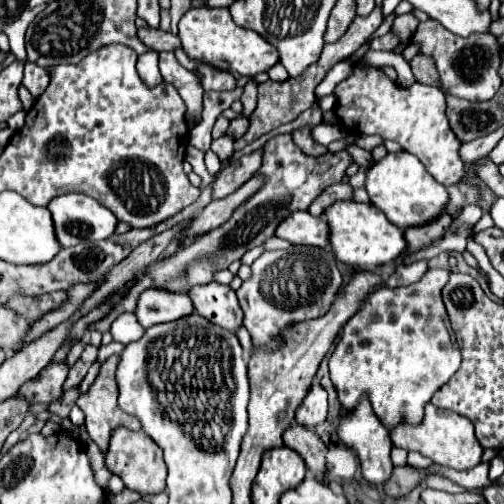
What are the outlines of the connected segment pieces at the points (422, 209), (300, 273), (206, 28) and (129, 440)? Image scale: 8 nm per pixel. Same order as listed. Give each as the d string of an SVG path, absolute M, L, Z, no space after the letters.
M409 152L387 154L383 160L375 162L371 170L367 170L365 190L369 192L371 202L385 212L385 216L397 224L399 228L417 228L437 220L449 206L449 194L443 184L433 180L433 176L425 170L425 166Z
M291 246L289 250L263 252L251 266L253 276L237 290L239 304L245 312L245 328L255 348L273 352L285 344L281 332L297 322L323 316L343 286L335 256L327 248Z
M193 8L179 22L179 38L183 42L183 50L191 58L199 58L209 62L211 66L227 72L237 72L241 76L253 78L259 72L267 72L279 62L279 52L265 42L255 32L249 32L233 22L227 8Z
M117 428L113 430L109 438L109 448L105 454L105 466L111 470L111 474L119 476L129 490L135 490L139 494L159 494L165 490L165 462L161 456L161 448L143 432L133 432L129 428Z

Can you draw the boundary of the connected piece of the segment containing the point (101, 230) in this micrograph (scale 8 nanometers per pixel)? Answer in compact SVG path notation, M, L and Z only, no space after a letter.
M87 194L57 196L57 198L51 200L49 210L53 214L57 240L61 242L63 248L77 246L79 242L85 242L85 240L105 240L105 238L111 238L113 232L115 232L115 226L119 222L109 208L105 208L103 204L99 204L95 198L91 198Z

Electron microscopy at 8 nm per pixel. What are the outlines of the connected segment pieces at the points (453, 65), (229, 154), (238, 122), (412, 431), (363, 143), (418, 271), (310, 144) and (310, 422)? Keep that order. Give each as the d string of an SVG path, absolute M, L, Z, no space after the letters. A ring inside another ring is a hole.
M427 20L417 26L417 32L413 34L413 42L421 44L423 54L435 58L437 70L441 74L443 90L449 92L451 96L471 102L483 102L497 94L501 84L501 78L497 76L497 68L501 64L499 60L501 46L497 44L497 38L493 34L461 38L461 36L453 36L451 32L445 32L445 28L441 28L441 24L437 24L435 20Z
M221 136L221 138L213 140L211 150L219 156L219 160L223 162L223 166L227 166L229 160L233 158L233 140L229 140L227 136Z
M239 116L239 118L231 120L231 126L229 126L229 130L227 130L227 136L233 138L233 140L237 140L237 138L241 138L241 136L245 134L245 128L247 128L247 126L249 126L249 120L243 118L243 116Z
M427 404L425 420L417 428L409 428L409 426L395 428L391 432L391 440L397 448L419 452L431 458L435 464L447 466L453 470L471 470L481 462L481 456L483 456L483 448L473 434L473 424L465 416L451 410L439 410L433 404Z
M357 136L357 146L363 148L363 150L373 150L375 146L383 144L383 138L381 136Z
M421 260L421 262L415 262L411 266L399 266L391 278L387 280L387 286L389 288L399 288L399 286L409 286L413 282L417 282L423 274L427 272L427 262ZM399 284L399 286L397 286Z
M307 128L293 132L293 140L295 140L295 144L297 144L297 146L307 154L307 156L317 158L317 156L323 156L323 154L327 152L325 146L319 146L319 144L315 144L315 142L311 140L311 134L309 134Z
M313 382L307 396L303 398L301 406L295 412L297 424L305 424L309 428L315 428L323 424L327 418L327 392L319 382Z

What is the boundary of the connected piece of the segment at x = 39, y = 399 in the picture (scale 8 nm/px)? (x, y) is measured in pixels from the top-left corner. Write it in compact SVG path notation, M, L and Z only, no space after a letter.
M79 338L65 344L61 348L61 352L57 352L57 356L51 360L51 364L45 366L33 380L29 380L29 384L25 384L25 388L21 388L21 392L17 392L17 396L25 396L33 404L49 404L53 400L59 400L63 394L61 386L69 372L65 358L77 342L79 342Z

